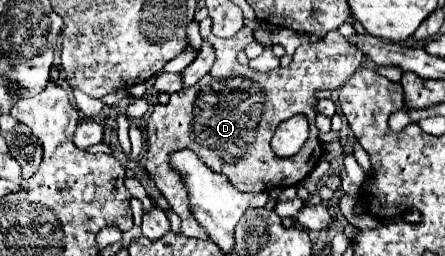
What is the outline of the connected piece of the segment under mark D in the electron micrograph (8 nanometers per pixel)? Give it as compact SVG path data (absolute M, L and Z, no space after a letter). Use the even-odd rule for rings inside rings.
M206 18L200 22L200 36L208 40L216 50L216 62L198 84L172 94L170 104L154 106L152 116L146 120L146 140L150 144L146 170L150 172L158 190L170 202L172 210L180 216L182 234L188 238L210 240L210 236L200 228L200 224L196 224L196 218L188 208L188 194L184 184L178 180L178 172L168 166L170 154L180 148L196 152L196 156L200 156L200 160L204 160L208 168L228 176L228 182L234 184L234 188L240 192L264 192L272 190L274 186L296 186L312 172L312 168L320 162L324 154L322 144L318 140L318 128L314 124L314 94L318 90L342 88L344 82L360 68L364 54L356 46L348 44L348 40L336 30L324 36L320 42L308 42L306 46L302 44L294 52L294 60L288 68L276 68L268 74L262 74L252 70L250 66L238 64L238 53L254 40L250 28L244 26L236 36L224 40L216 38L210 32L210 18ZM296 114L308 118L310 136L296 156L282 160L274 156L270 140L276 126L284 118L292 118Z

